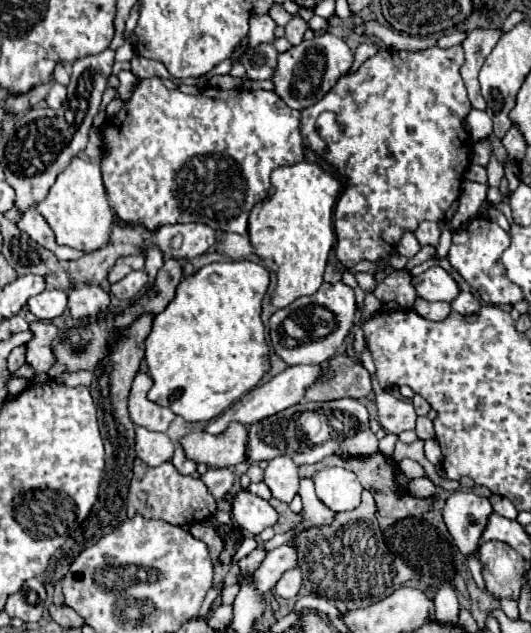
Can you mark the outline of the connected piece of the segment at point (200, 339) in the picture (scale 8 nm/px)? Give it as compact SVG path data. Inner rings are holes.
M240 260L240 262L214 262L214 264L206 264L204 268L200 268L198 272L194 272L192 276L186 276L180 284L178 284L178 290L176 290L176 296L174 300L166 306L166 310L162 310L162 314L156 314L154 322L152 322L152 330L146 338L146 364L148 364L148 374L152 376L154 380L154 386L150 388L148 392L148 398L160 406L166 406L170 408L176 416L182 416L186 422L194 422L194 424L204 424L204 422L210 422L214 418L218 418L224 410L228 410L238 398L242 398L246 392L250 392L258 382L260 378L268 372L270 368L270 360L268 360L268 354L270 354L270 348L266 344L266 328L260 320L260 302L264 298L268 290L268 272L266 268L262 268L260 264L254 264L254 262L248 262L248 260Z

